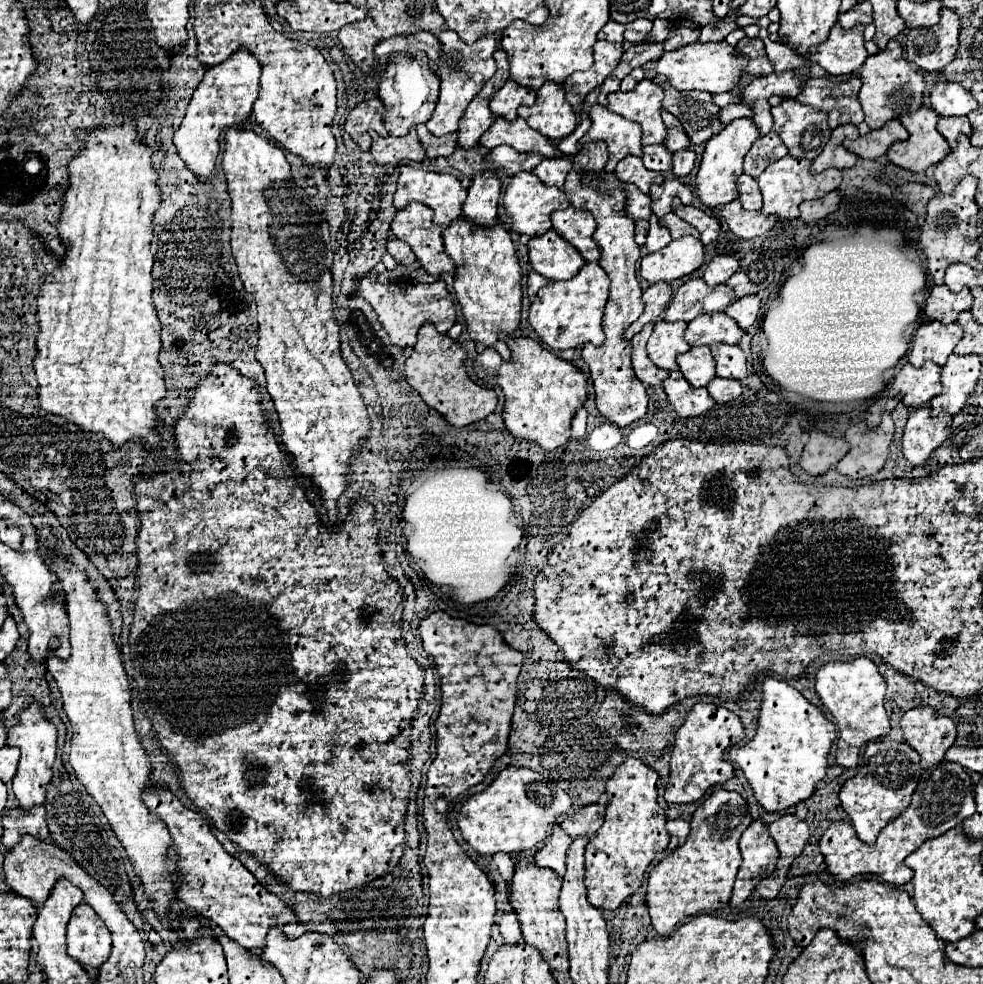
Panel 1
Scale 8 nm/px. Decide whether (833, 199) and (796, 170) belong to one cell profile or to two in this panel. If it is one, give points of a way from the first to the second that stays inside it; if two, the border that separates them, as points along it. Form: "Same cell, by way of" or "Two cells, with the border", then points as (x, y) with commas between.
Two cells, with the border (798, 220), (800, 216), (799, 206), (804, 201), (821, 199), (822, 197), (828, 195), (828, 193), (837, 190)

